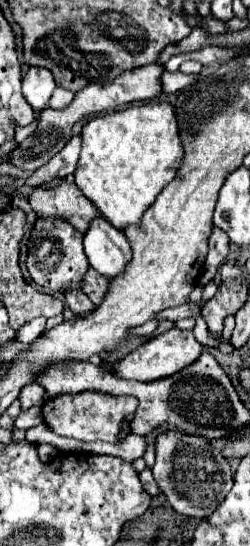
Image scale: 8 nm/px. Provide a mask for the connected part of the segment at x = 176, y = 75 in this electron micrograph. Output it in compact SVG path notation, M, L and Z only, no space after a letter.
M180 70L175 72L165 71L161 76L161 84L163 85L163 93L170 94L179 92L185 87L195 83L199 77L198 74L185 75Z

